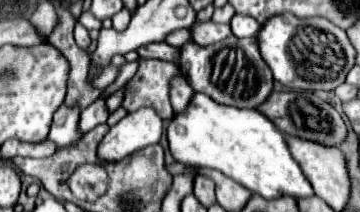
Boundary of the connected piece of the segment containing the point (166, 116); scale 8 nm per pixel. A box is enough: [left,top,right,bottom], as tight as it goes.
[122,58,178,124]

